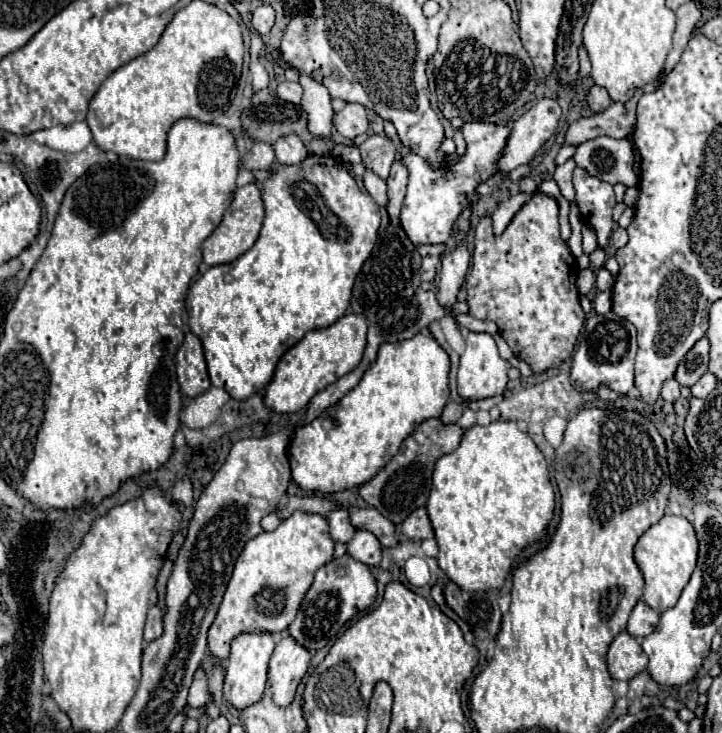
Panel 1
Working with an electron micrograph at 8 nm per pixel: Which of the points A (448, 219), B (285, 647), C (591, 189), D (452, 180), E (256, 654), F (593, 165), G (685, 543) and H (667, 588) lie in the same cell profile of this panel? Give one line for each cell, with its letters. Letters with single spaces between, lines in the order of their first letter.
A D
B
C
E
F
G H

